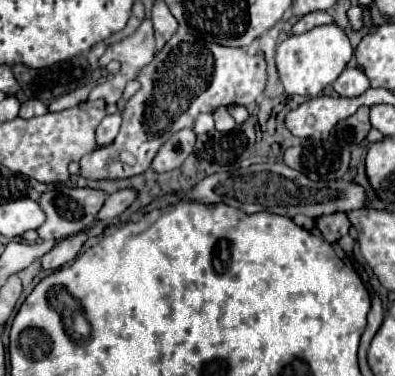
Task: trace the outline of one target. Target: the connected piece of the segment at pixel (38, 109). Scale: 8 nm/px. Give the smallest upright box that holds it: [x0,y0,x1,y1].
[19,100,47,118]

